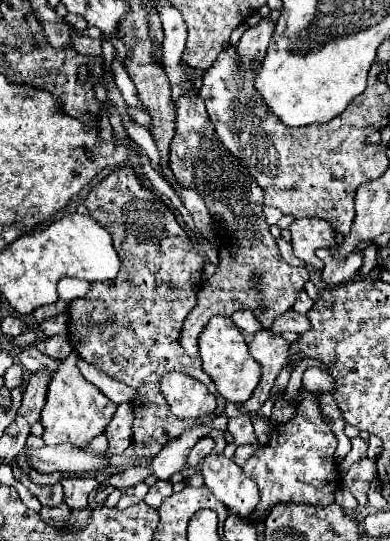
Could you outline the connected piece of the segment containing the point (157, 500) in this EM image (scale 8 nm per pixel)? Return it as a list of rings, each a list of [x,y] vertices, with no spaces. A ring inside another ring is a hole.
[[[157,481],[151,489],[149,489],[149,493],[145,495],[145,503],[147,505],[151,505],[153,509],[157,509],[161,503],[163,503],[163,499],[165,497],[169,497],[171,493],[173,493],[173,489],[171,489],[173,485],[171,485],[171,481]]]

